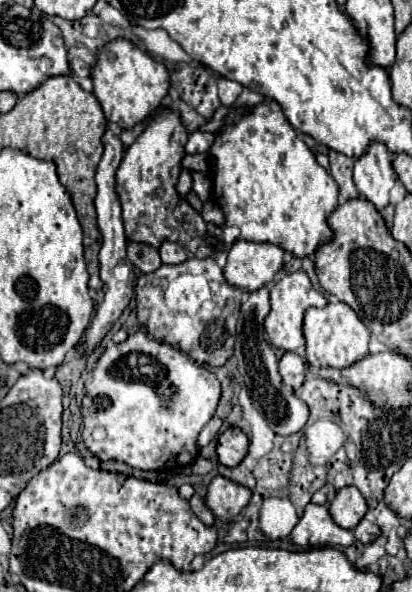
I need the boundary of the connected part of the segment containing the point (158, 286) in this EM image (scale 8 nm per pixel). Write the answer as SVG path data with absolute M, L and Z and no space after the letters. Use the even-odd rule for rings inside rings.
M188 258L186 262L176 264L176 266L162 264L156 272L142 274L138 278L134 294L136 294L138 322L148 328L148 334L154 340L160 340L160 342L166 342L166 344L170 344L174 348L180 348L194 362L206 364L206 366L222 366L232 356L234 338L236 338L234 326L236 326L236 320L238 320L238 312L240 312L242 290L236 288L236 286L230 286L226 282L226 278L222 274L222 268L216 264L214 258L206 258L206 260ZM182 274L202 274L210 282L212 300L210 300L210 304L202 304L200 310L194 316L188 316L188 314L182 314L182 312L174 312L164 302L166 282L172 282L172 280L176 280Z

